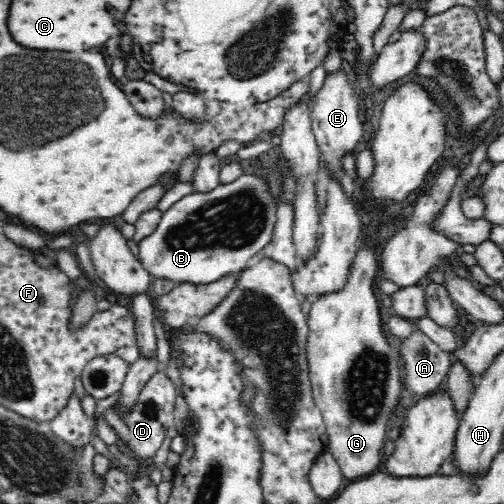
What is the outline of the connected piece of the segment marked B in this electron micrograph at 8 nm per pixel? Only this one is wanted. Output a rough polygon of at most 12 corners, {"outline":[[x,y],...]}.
{"outline":[[242,175],[184,196],[138,241],[154,283],[208,285],[272,238],[279,198]]}

